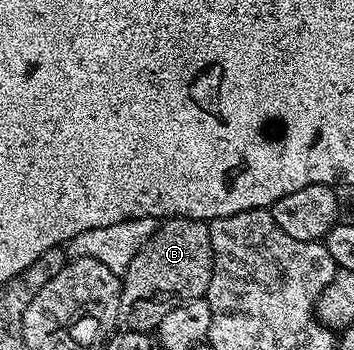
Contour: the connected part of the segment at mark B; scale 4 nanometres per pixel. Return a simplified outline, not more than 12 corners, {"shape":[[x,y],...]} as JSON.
{"shape":[[161,220],[122,275],[119,320],[155,330],[207,294],[205,222]]}

